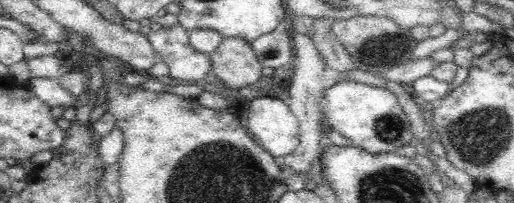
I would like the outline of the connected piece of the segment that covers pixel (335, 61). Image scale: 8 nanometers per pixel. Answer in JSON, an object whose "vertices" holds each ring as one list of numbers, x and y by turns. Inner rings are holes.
{"vertices":[[326,16,315,19,311,39,317,51,323,54,329,68,336,72,348,72,354,70,355,66,350,54,333,33,332,27,337,20]]}

